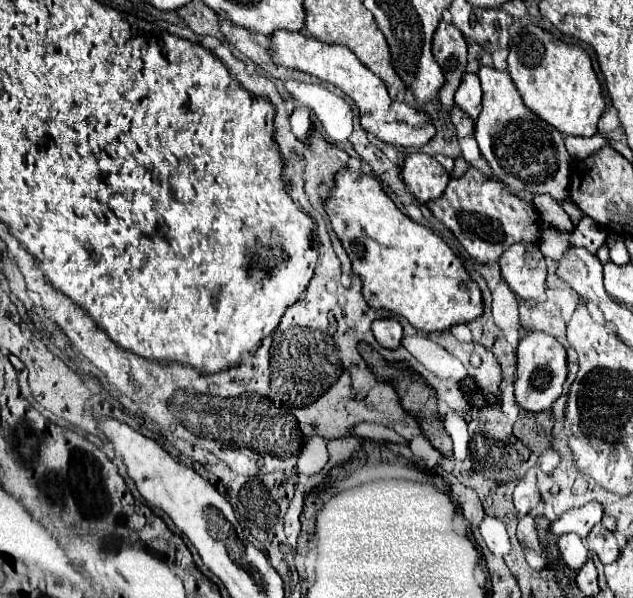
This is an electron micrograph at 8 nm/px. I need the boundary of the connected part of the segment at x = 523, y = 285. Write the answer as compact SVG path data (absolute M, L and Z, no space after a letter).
M513 244L499 260L501 274L519 298L547 300L547 268L537 244Z

